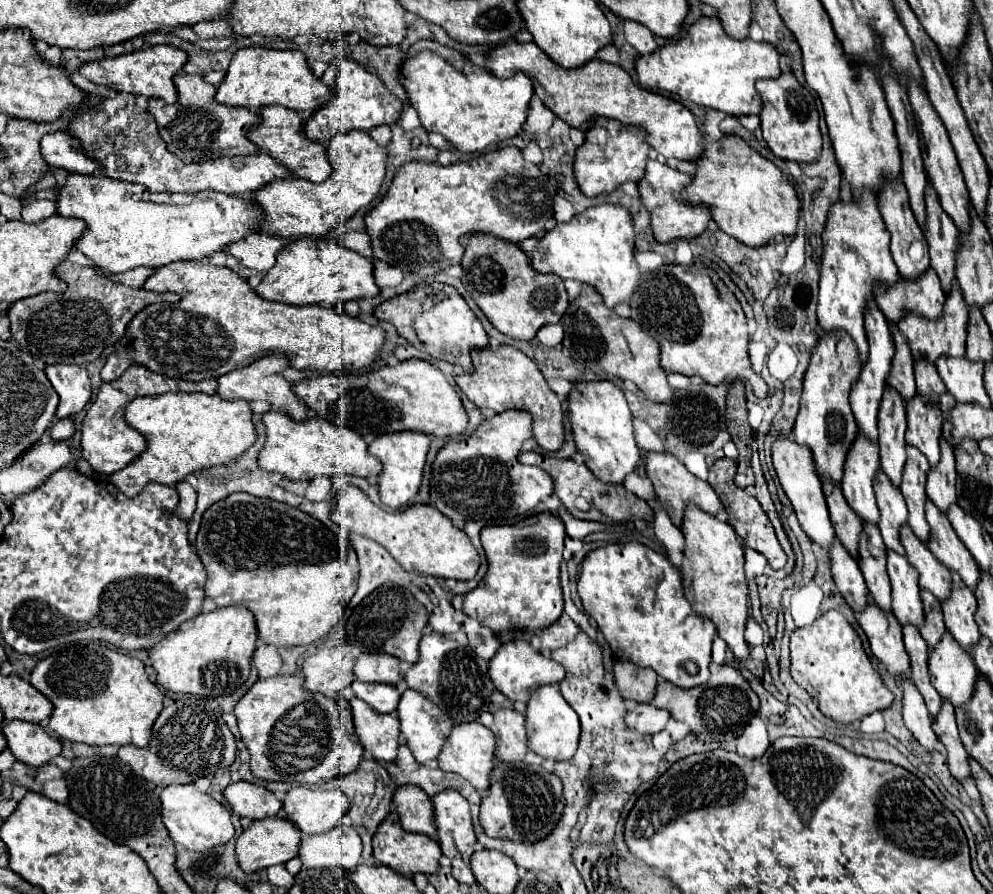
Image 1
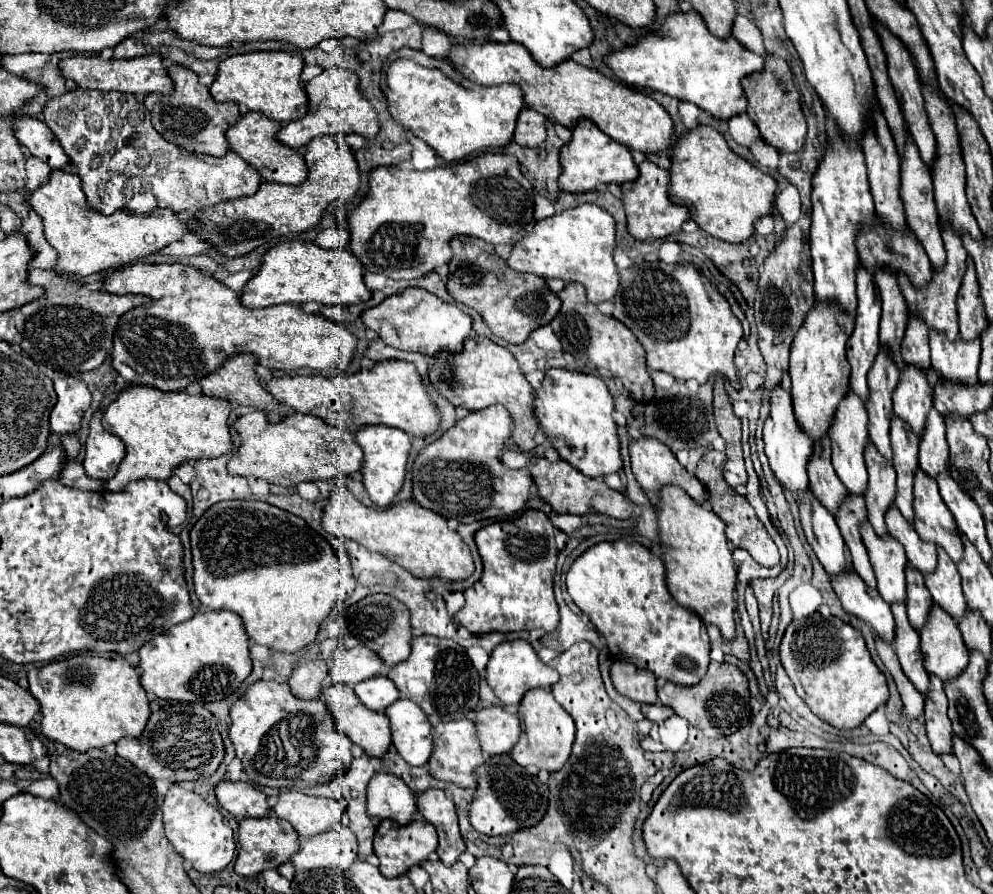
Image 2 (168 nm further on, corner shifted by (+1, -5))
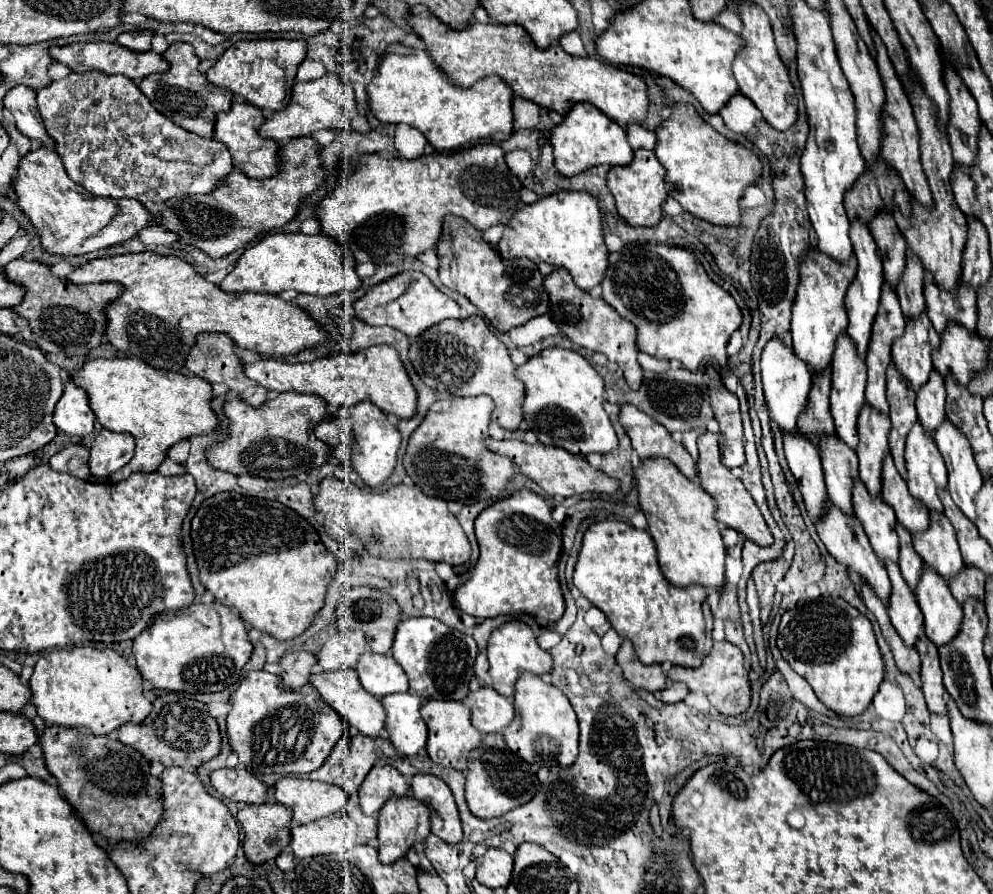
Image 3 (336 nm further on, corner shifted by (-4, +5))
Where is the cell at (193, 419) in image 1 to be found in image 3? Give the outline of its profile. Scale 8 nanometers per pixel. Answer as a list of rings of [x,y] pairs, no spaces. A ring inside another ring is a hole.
[[[99,357],[99,359],[85,361],[83,367],[77,371],[71,371],[69,377],[71,377],[71,381],[75,381],[77,387],[87,391],[89,407],[93,409],[93,413],[103,429],[109,429],[115,433],[123,431],[123,433],[129,433],[135,437],[135,445],[137,445],[135,457],[125,467],[121,467],[119,471],[115,471],[110,476],[113,483],[127,479],[131,473],[155,471],[161,465],[161,461],[167,457],[167,449],[173,443],[187,439],[191,435],[209,433],[219,425],[219,421],[211,409],[211,399],[213,399],[211,383],[207,383],[195,375],[183,375],[183,373],[175,373],[175,371],[167,371],[167,369],[155,369],[137,357],[127,357],[127,359],[119,359],[119,357],[103,359],[103,357]]]

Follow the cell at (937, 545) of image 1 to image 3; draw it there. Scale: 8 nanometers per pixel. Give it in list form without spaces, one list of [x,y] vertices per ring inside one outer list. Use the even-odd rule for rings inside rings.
[[[917,421],[905,445],[905,467],[907,467],[907,485],[913,497],[921,499],[929,509],[943,511],[939,499],[939,487],[947,485],[945,461],[933,441],[933,435],[923,429]]]

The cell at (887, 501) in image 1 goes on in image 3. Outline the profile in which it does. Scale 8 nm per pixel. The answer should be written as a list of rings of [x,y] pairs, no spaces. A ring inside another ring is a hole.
[[[863,405],[857,421],[857,435],[859,435],[859,447],[857,447],[857,457],[859,457],[859,477],[867,485],[871,495],[879,495],[881,489],[881,465],[883,457],[889,453],[889,415],[881,413],[877,409],[871,409],[871,405]]]

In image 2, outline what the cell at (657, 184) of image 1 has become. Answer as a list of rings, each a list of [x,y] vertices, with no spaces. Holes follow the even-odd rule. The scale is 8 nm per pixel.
[[[644,161],[638,165],[640,167],[640,177],[638,181],[624,183],[622,193],[624,193],[624,207],[628,215],[628,231],[640,239],[640,241],[652,241],[652,239],[664,239],[674,233],[682,231],[682,225],[690,221],[690,211],[686,207],[674,205],[668,199],[668,185],[670,185],[670,173],[666,169],[660,169],[652,161]]]

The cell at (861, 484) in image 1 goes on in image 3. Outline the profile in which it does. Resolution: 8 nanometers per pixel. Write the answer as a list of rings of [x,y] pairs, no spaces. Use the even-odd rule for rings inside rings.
[[[841,333],[837,343],[835,343],[835,353],[831,359],[831,413],[835,419],[835,431],[837,435],[851,447],[857,449],[857,417],[859,411],[865,403],[865,383],[867,383],[867,373],[865,373],[865,359],[859,357],[855,343],[847,333]]]

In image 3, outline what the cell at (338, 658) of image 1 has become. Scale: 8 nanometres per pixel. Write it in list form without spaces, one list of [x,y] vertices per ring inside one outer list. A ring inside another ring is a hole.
[[[291,651],[279,659],[283,685],[287,689],[301,689],[301,685],[309,683],[311,667],[317,665],[315,655],[307,651]]]

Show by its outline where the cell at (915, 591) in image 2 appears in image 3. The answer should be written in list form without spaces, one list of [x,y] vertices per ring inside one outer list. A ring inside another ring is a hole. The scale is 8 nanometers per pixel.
[[[897,523],[897,535],[899,535],[899,567],[901,567],[901,573],[907,581],[907,585],[911,589],[917,587],[919,583],[919,575],[921,575],[921,569],[923,569],[923,559],[915,553],[913,549],[913,543],[911,543],[911,533],[907,529],[903,529],[901,523]]]

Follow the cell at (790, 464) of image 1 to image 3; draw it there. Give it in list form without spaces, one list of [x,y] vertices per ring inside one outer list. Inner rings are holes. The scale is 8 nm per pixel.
[[[773,337],[761,355],[761,375],[763,375],[763,389],[765,399],[771,411],[771,419],[775,419],[781,427],[781,431],[795,431],[797,429],[797,417],[807,405],[807,395],[811,389],[811,371],[803,361],[799,361],[793,353],[793,347],[789,343],[789,337]]]

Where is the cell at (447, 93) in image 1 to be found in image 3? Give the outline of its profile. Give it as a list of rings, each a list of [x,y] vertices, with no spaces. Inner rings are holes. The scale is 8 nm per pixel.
[[[425,50],[407,55],[386,53],[367,85],[367,99],[381,123],[407,123],[419,129],[437,151],[459,149],[479,139],[505,141],[513,133],[513,93],[505,81],[491,75],[469,89],[459,89],[443,77]]]

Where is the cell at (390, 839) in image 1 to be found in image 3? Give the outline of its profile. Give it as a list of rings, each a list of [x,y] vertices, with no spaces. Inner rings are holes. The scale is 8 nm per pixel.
[[[411,795],[391,797],[383,805],[383,809],[379,811],[377,827],[379,827],[379,847],[377,847],[379,861],[395,863],[399,857],[403,857],[407,853],[407,849],[411,845],[415,845],[417,841],[423,841],[431,833],[431,829],[429,829],[429,809]]]

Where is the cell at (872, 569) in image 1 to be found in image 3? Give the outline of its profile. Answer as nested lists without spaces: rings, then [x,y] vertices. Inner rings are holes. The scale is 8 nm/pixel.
[[[837,435],[819,437],[819,453],[829,499],[843,511],[853,513],[851,489],[857,477],[857,453],[847,447]]]

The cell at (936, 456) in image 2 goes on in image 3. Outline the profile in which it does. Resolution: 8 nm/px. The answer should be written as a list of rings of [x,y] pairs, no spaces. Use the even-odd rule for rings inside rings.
[[[933,369],[927,385],[917,391],[917,415],[927,431],[935,431],[945,419],[945,385]]]

